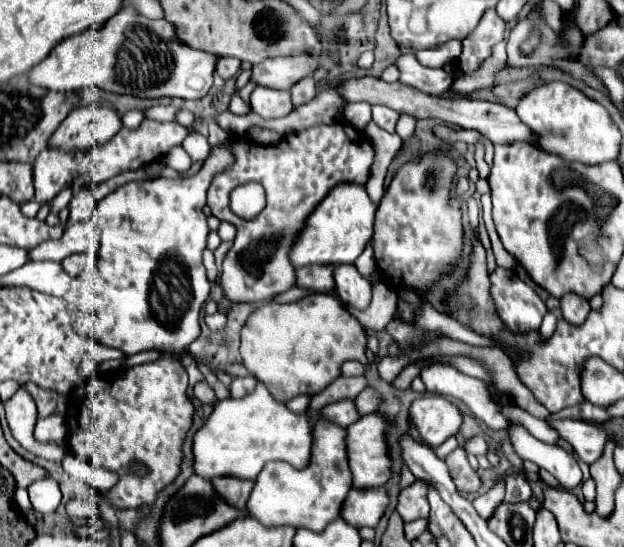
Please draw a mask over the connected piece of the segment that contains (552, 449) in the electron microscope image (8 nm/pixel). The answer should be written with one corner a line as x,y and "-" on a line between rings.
514,424
510,428
510,440
512,440
516,452
520,454
520,458
536,462
540,468
548,470
552,476
558,478
562,488
572,490
582,482
582,470
580,470
576,458
572,454
564,452
562,448
536,440
520,424

